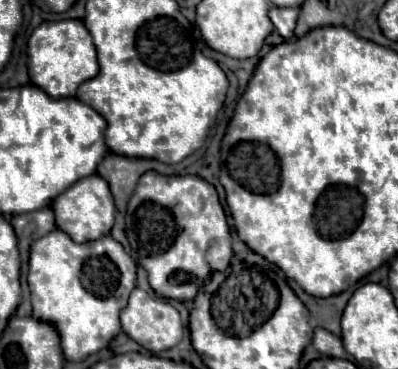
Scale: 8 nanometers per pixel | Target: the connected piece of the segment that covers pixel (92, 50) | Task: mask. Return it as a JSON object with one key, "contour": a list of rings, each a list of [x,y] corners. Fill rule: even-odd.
{"contour":[[[80,19],[40,23],[28,39],[28,71],[30,81],[54,99],[74,97],[78,85],[98,73],[96,47],[84,23]]]}

